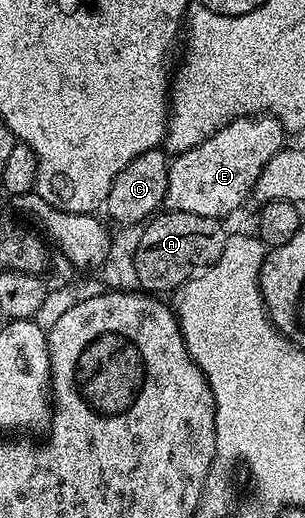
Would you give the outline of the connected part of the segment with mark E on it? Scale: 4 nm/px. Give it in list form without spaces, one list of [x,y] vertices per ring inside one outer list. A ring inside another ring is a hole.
[[[253,115],[246,119],[233,119],[213,135],[206,137],[198,146],[183,151],[168,164],[168,184],[164,197],[164,207],[169,211],[194,213],[198,217],[223,220],[224,215],[232,215],[252,194],[252,186],[258,181],[262,169],[286,146],[286,132],[282,124],[272,115]]]

